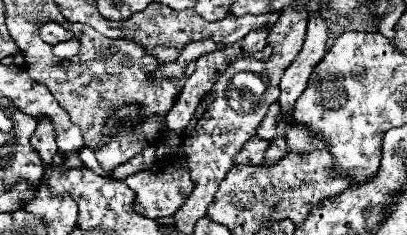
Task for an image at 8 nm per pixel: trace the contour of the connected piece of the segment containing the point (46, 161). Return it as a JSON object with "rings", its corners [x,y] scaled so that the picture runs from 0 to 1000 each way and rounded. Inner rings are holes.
{"rings":[[[96,515],[81,583],[76,583],[81,634],[96,651],[106,702],[125,702],[135,651],[140,651],[140,609],[135,609],[135,557],[125,515]]]}

